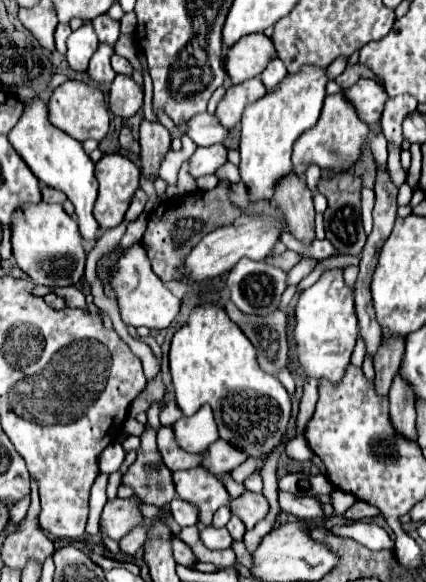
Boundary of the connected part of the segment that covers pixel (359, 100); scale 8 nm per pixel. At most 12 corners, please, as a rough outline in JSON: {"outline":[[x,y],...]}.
{"outline":[[360,80],[344,96],[368,126],[380,122],[388,94]]}

